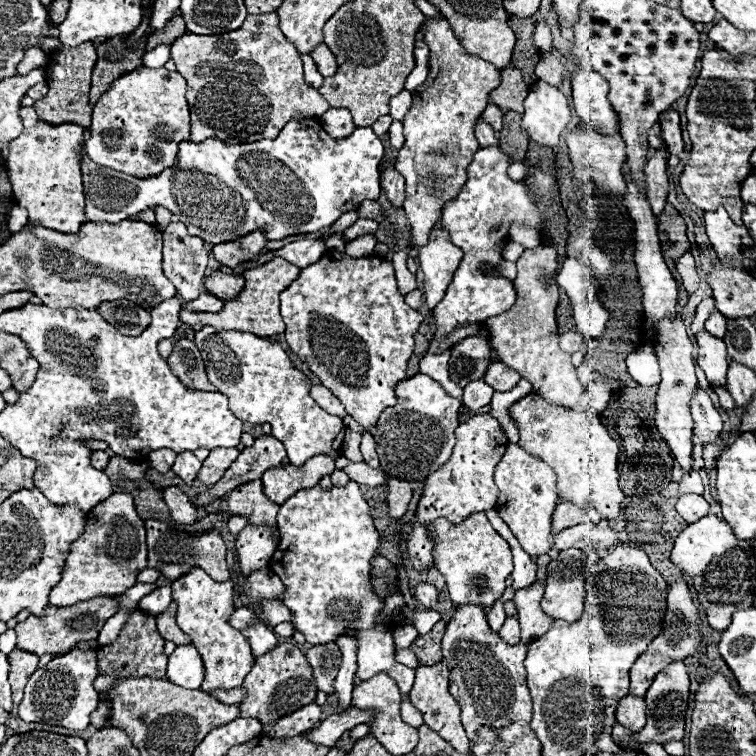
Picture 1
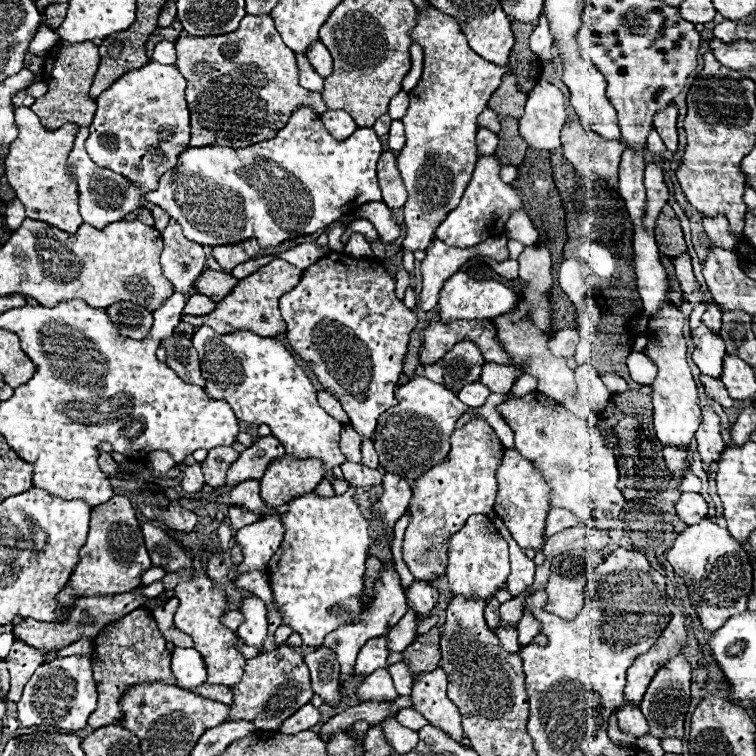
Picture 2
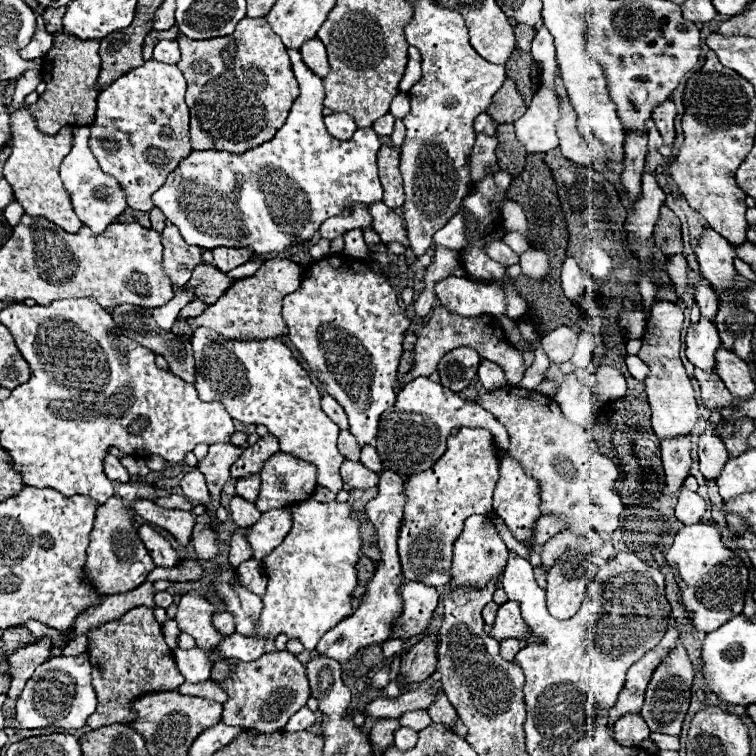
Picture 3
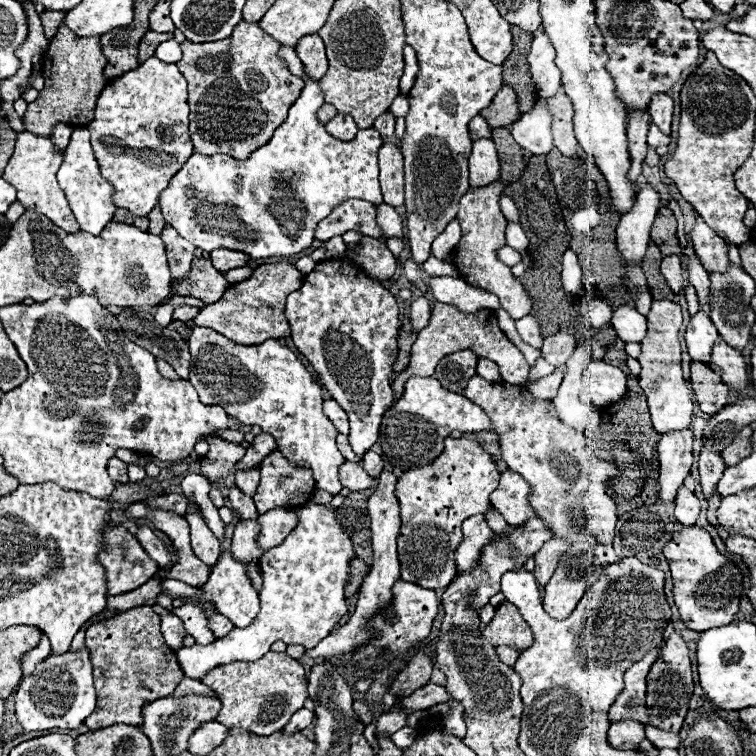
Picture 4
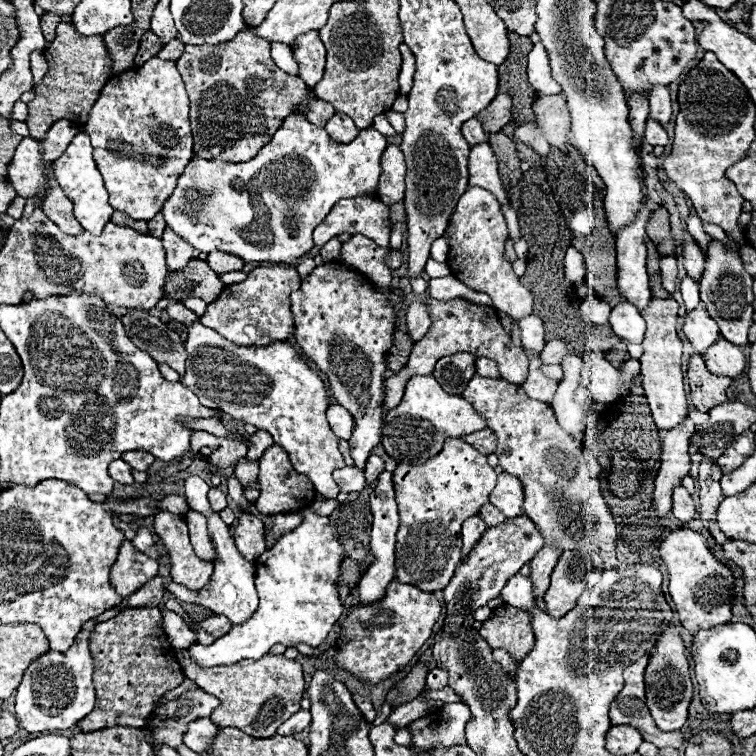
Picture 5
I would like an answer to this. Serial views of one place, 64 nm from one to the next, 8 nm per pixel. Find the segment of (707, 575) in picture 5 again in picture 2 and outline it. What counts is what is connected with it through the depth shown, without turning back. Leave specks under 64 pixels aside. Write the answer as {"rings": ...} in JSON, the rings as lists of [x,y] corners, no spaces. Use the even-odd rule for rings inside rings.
{"rings":[[[702,518],[698,524],[692,524],[678,534],[674,546],[668,550],[668,562],[674,572],[686,580],[690,604],[696,606],[706,630],[716,632],[730,616],[746,610],[754,572],[750,552],[744,544],[736,542],[726,528],[718,526],[710,518]]]}

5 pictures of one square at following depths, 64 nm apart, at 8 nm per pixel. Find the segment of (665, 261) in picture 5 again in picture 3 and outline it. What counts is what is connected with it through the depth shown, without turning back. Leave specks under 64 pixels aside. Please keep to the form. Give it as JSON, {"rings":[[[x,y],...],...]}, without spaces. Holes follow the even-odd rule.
{"rings":[[[676,254],[676,256],[668,258],[666,272],[672,278],[672,284],[676,286],[678,296],[690,290],[692,284],[690,284],[690,278],[688,278],[688,262],[686,262],[686,258],[682,254]]]}

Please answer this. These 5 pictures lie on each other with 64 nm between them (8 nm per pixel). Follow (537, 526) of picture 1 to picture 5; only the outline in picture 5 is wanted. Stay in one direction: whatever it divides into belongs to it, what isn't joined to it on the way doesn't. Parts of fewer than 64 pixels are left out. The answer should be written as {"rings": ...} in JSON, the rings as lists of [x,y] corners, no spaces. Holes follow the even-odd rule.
{"rings":[[[498,474],[496,488],[490,494],[490,504],[494,504],[500,512],[506,514],[506,518],[518,518],[524,516],[524,486],[522,482],[512,474]]]}

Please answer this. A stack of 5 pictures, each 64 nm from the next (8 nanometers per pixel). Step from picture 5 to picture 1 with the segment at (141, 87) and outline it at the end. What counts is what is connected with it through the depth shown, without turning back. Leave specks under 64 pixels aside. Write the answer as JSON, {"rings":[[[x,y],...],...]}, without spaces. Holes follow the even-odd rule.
{"rings":[[[140,67],[114,82],[94,106],[86,154],[96,164],[138,178],[160,174],[176,160],[178,144],[190,138],[190,110],[184,98],[186,80],[178,72]]]}

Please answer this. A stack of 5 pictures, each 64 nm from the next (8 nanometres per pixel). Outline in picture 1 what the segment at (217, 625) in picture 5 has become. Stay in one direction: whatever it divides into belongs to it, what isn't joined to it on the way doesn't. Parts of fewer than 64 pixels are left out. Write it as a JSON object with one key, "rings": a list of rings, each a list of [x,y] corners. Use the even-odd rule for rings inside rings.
{"rings":[[[240,606],[238,612],[234,612],[230,618],[232,618],[230,624],[232,624],[234,628],[244,630],[244,628],[248,628],[248,626],[252,624],[252,620],[256,620],[256,612],[254,612],[252,608],[248,608],[248,606]]]}

